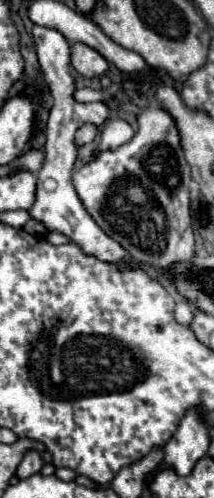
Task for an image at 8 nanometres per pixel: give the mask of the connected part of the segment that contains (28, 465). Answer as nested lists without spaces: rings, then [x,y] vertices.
[[[28,451],[22,459],[22,465],[18,465],[18,469],[16,469],[16,477],[26,479],[30,475],[36,475],[36,473],[40,473],[42,465],[44,465],[42,457],[36,451]]]

